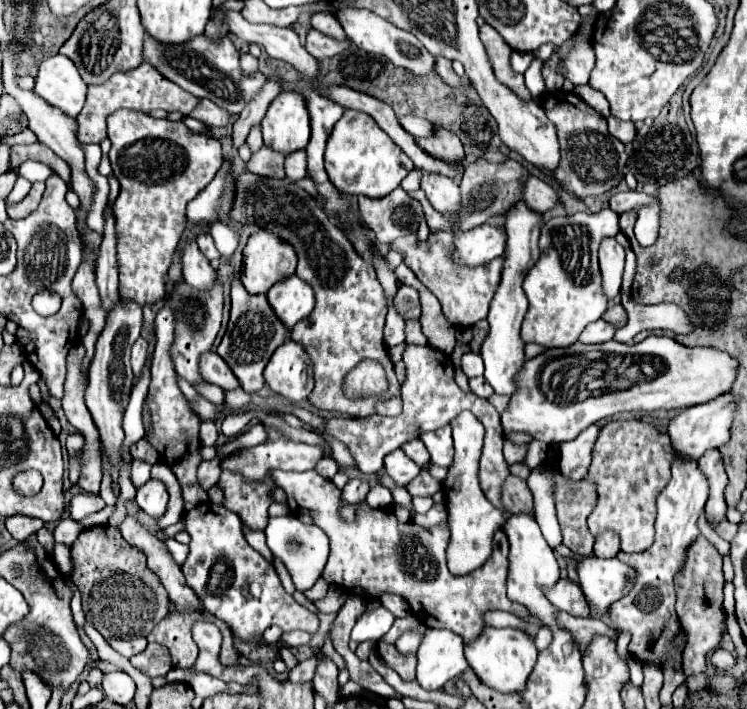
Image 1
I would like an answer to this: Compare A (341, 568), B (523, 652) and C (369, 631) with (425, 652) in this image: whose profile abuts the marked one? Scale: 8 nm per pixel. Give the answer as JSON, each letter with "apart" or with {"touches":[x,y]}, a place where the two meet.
{"A":{"touches":[450,632]},"B":{"touches":[465,656]},"C":"apart"}

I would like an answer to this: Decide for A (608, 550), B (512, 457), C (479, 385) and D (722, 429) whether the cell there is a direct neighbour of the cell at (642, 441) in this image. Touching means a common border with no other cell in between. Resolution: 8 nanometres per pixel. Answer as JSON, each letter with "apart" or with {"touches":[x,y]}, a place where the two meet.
{"A":{"touches":[612,532]},"B":"apart","C":"apart","D":{"touches":[669,445]}}

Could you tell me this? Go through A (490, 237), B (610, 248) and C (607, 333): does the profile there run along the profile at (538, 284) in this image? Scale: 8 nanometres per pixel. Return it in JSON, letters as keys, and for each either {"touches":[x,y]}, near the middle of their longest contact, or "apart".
{"A":"apart","B":{"touches":[600,269]},"C":{"touches":[587,325]}}

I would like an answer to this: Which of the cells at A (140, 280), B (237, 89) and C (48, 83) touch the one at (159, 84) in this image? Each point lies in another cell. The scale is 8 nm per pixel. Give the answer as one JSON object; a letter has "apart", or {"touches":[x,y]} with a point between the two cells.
{"A":{"touches":[116,111]},"B":{"touches":[171,80]},"C":{"touches":[84,102]}}

